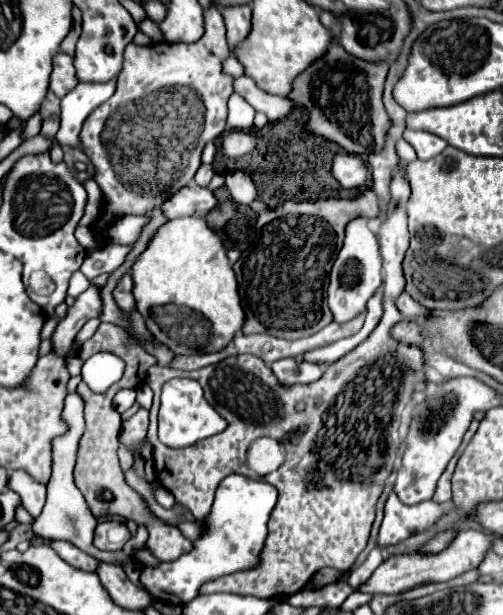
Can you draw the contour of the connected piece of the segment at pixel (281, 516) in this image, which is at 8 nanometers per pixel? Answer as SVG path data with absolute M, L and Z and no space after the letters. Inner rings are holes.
M388 205L386 219L380 223L376 233L384 259L382 321L364 343L332 363L322 379L308 385L282 387L272 369L266 367L260 357L250 353L226 357L224 361L198 371L176 371L158 365L148 369L146 385L150 385L154 391L148 439L154 447L156 479L176 497L178 505L184 505L194 515L194 519L204 519L210 513L214 493L224 477L240 473L240 469L248 469L246 451L254 439L268 435L280 441L286 451L284 463L276 471L260 477L266 483L276 485L278 503L268 521L268 537L260 551L258 567L218 577L216 581L202 585L198 595L236 593L258 599L290 597L292 593L302 591L312 575L322 567L348 571L368 543L376 501L384 489L384 485L378 485L378 479L386 479L392 473L396 449L400 445L398 429L402 411L410 403L414 391L424 387L422 349L398 343L390 335L390 329L404 319L394 305L394 297L404 291L402 259L410 245L404 207ZM174 377L196 379L202 385L208 403L228 421L226 431L198 441L186 449L170 449L160 443L156 433L160 389ZM298 403L306 403L306 407L298 411ZM324 417L336 417L336 431L326 429ZM340 483L348 483L348 487L344 485L342 491ZM364 485L376 485L376 497L364 497ZM346 495L350 511L346 513L346 523L352 531L342 535L338 533L336 537L336 497Z

